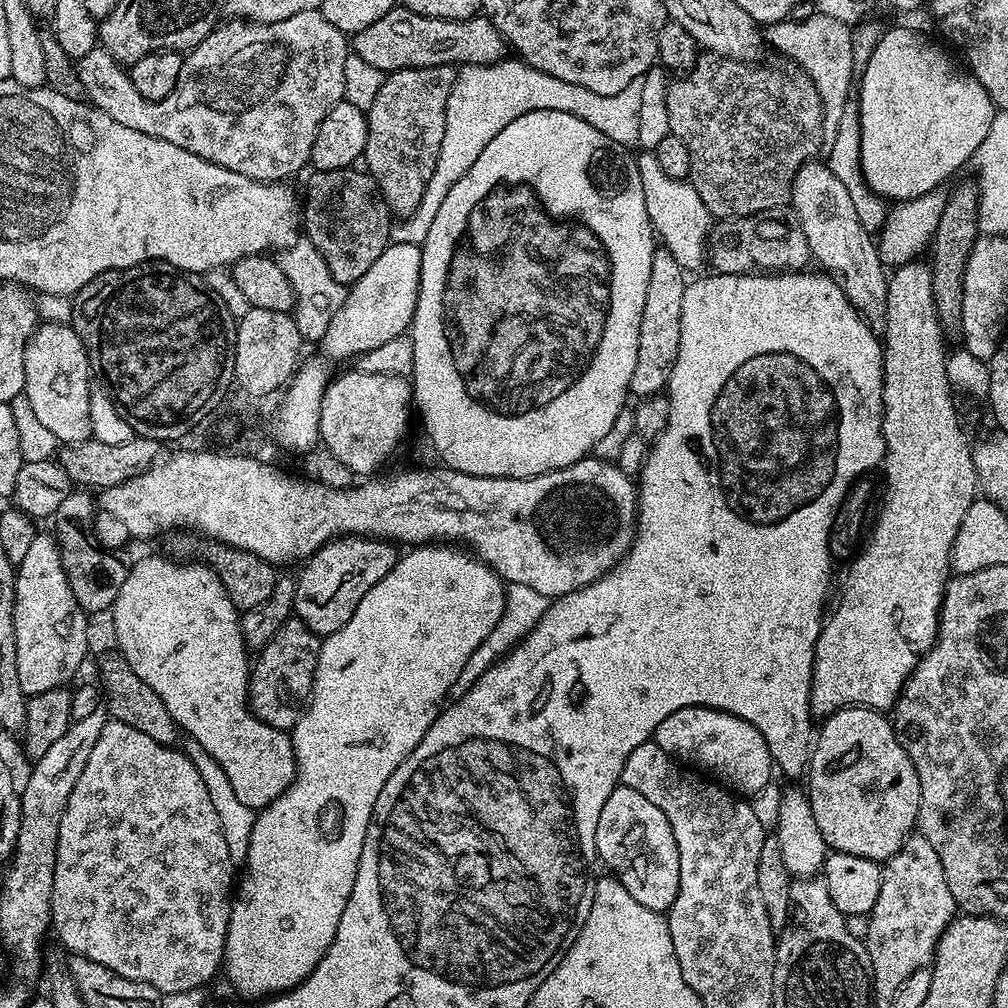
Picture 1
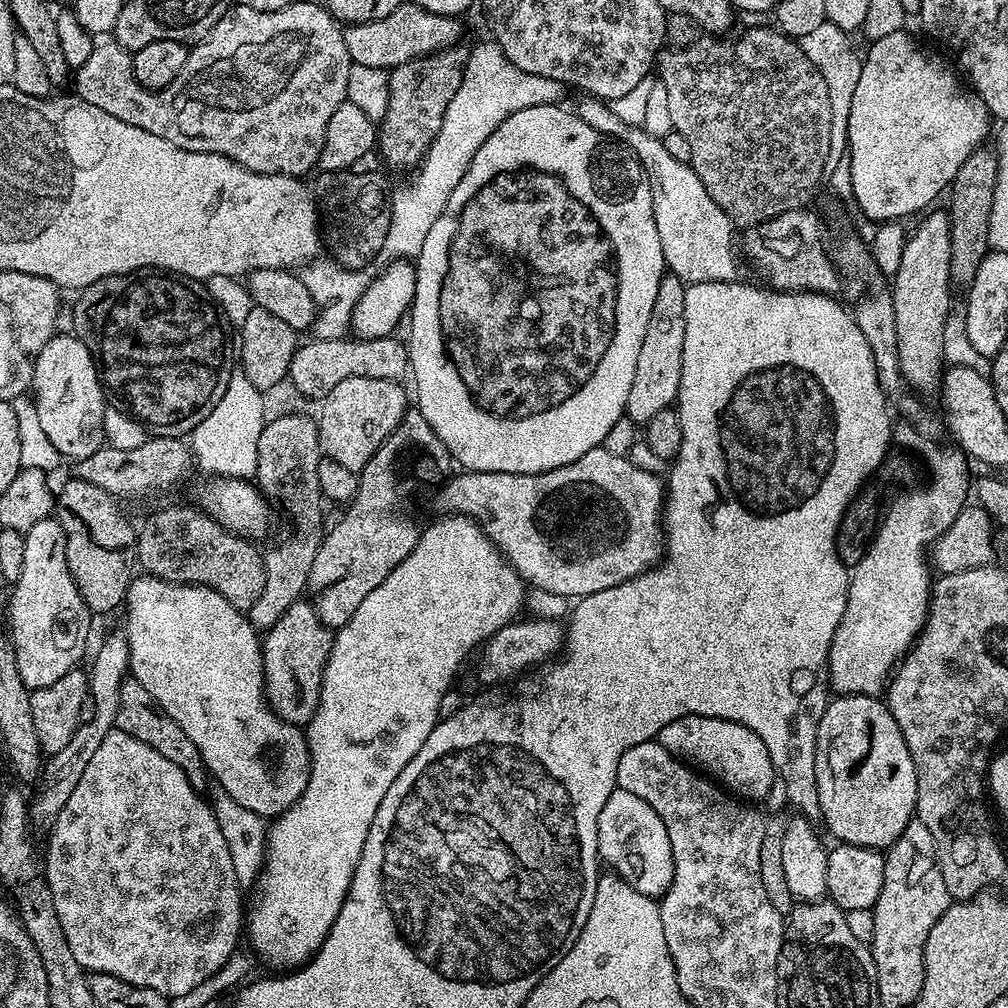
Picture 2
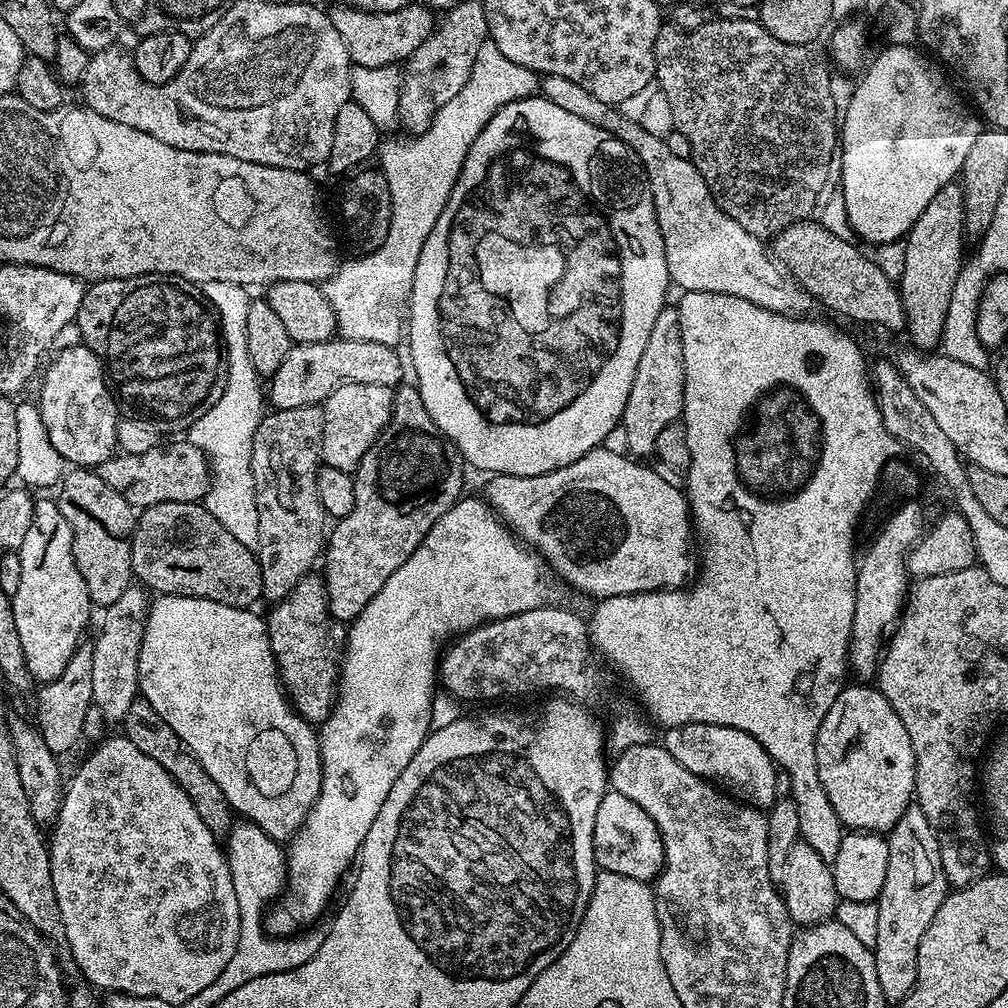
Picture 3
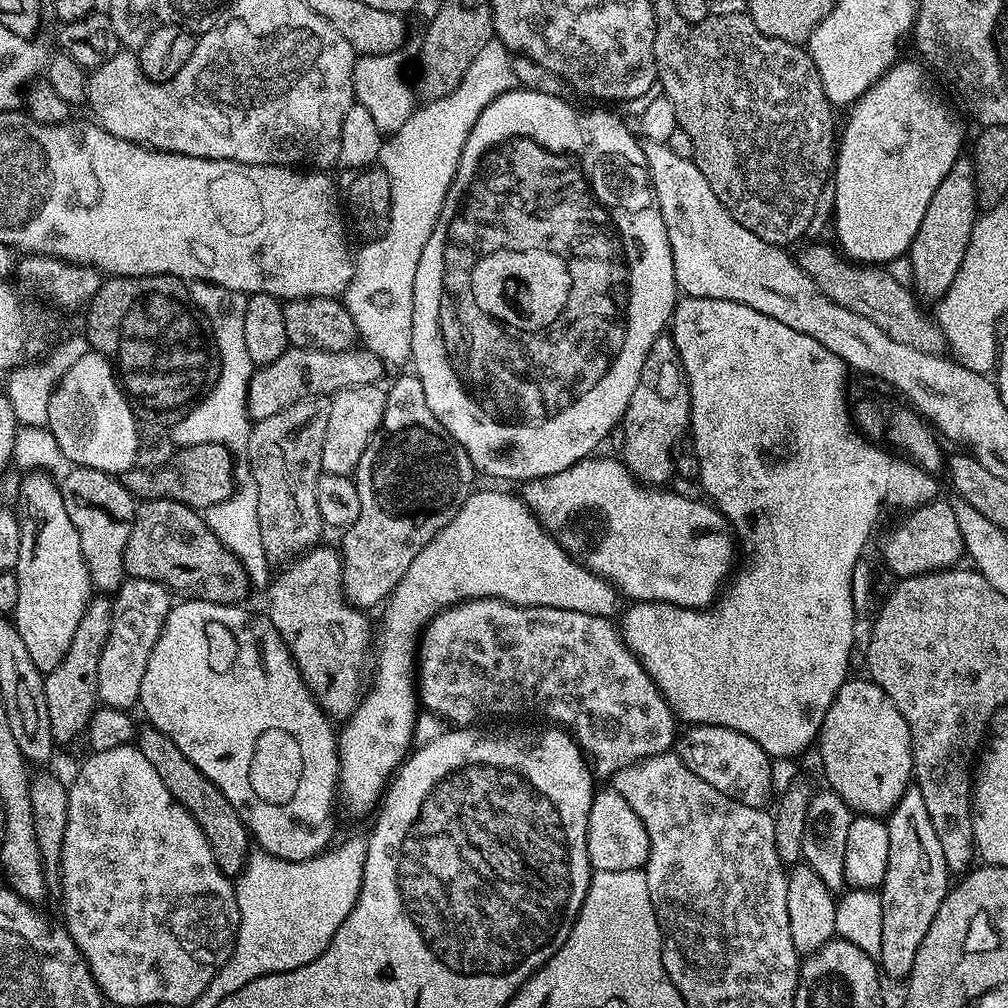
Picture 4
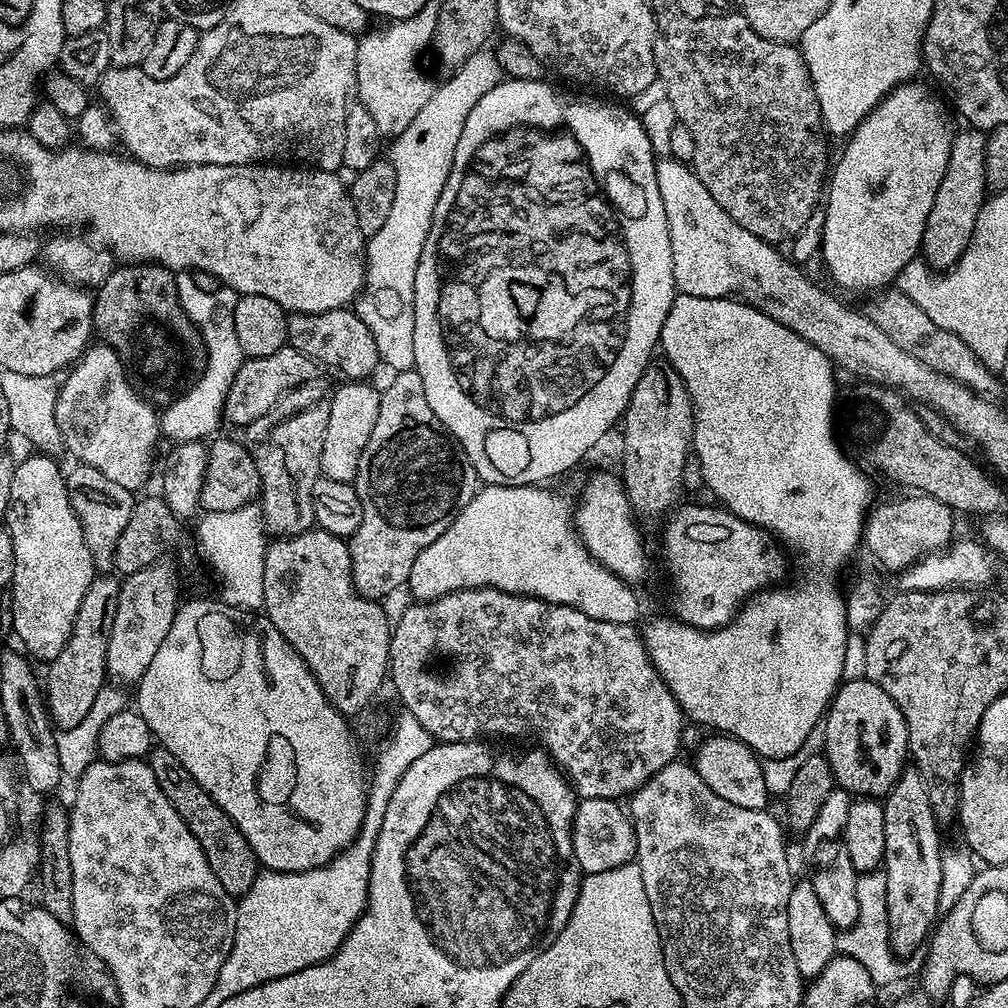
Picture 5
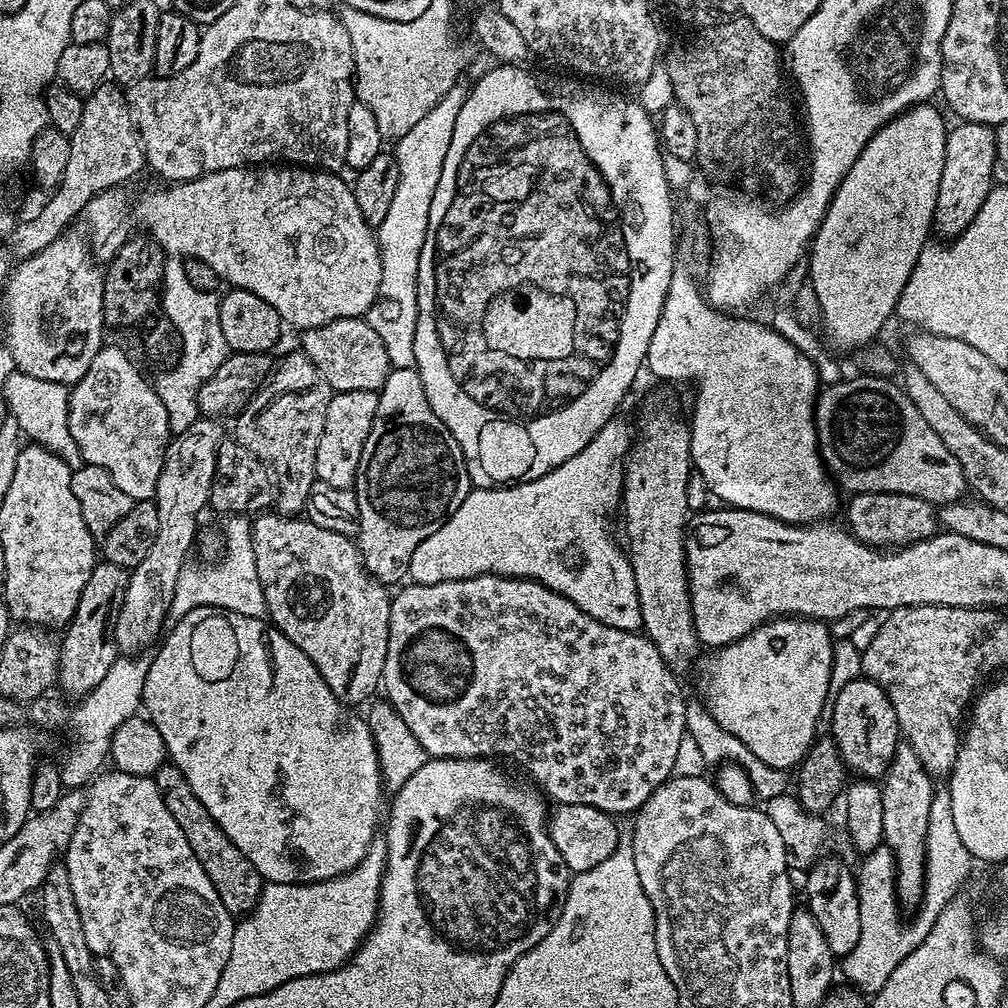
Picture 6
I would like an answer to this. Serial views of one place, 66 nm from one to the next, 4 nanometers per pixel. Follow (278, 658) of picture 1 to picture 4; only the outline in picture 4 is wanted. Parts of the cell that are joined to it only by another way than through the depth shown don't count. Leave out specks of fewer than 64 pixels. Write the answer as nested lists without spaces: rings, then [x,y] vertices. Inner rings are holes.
[[[317,546],[309,548],[303,556],[297,556],[291,562],[285,563],[284,568],[280,573],[271,577],[270,583],[266,589],[268,595],[268,616],[266,616],[267,623],[274,626],[274,630],[278,630],[278,634],[283,638],[284,644],[288,647],[289,654],[294,658],[294,662],[298,666],[298,670],[302,674],[302,678],[306,682],[306,686],[310,690],[310,694],[319,704],[320,709],[327,714],[328,719],[333,722],[343,722],[349,720],[354,714],[354,710],[362,699],[362,684],[360,688],[360,679],[365,679],[366,668],[364,672],[364,663],[369,663],[370,649],[374,644],[374,624],[367,620],[365,613],[361,609],[353,608],[347,600],[344,599],[344,591],[342,590],[342,562],[340,561],[340,553],[335,547],[324,548],[325,546]]]

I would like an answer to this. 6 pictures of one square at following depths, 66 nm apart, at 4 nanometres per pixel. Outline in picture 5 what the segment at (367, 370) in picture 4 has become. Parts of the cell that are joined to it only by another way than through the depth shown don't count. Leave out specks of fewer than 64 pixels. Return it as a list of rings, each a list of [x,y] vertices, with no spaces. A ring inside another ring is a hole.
[[[286,346],[282,350],[262,358],[245,359],[244,363],[240,365],[240,369],[237,370],[228,396],[224,400],[223,419],[227,423],[229,420],[232,424],[247,426],[258,418],[268,416],[273,411],[271,408],[279,402],[283,392],[310,383],[315,378],[316,371],[318,371],[316,361],[306,358],[306,354],[294,350],[291,346]]]

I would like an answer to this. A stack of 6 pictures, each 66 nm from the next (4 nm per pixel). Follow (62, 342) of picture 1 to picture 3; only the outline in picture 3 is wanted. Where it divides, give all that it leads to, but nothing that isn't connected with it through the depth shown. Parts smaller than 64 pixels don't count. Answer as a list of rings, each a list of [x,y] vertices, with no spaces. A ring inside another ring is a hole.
[[[78,343],[73,348],[63,348],[57,353],[58,359],[50,365],[40,384],[40,400],[38,407],[42,414],[42,422],[46,422],[46,434],[50,434],[50,442],[54,442],[54,450],[62,454],[62,458],[72,466],[98,466],[109,460],[117,451],[116,425],[118,400],[106,379],[104,365],[85,344]]]

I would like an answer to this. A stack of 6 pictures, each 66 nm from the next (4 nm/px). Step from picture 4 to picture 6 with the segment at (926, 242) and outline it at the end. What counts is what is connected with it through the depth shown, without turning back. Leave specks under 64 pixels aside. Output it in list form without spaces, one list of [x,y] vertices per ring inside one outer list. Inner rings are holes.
[[[967,122],[957,123],[957,128],[949,127],[947,129],[948,137],[946,138],[946,162],[942,166],[942,182],[938,182],[938,202],[934,206],[934,218],[932,226],[941,241],[951,242],[957,236],[961,236],[974,222],[974,214],[982,210],[982,202],[992,193],[994,181],[994,150],[996,149],[995,131],[987,124],[970,124]]]

